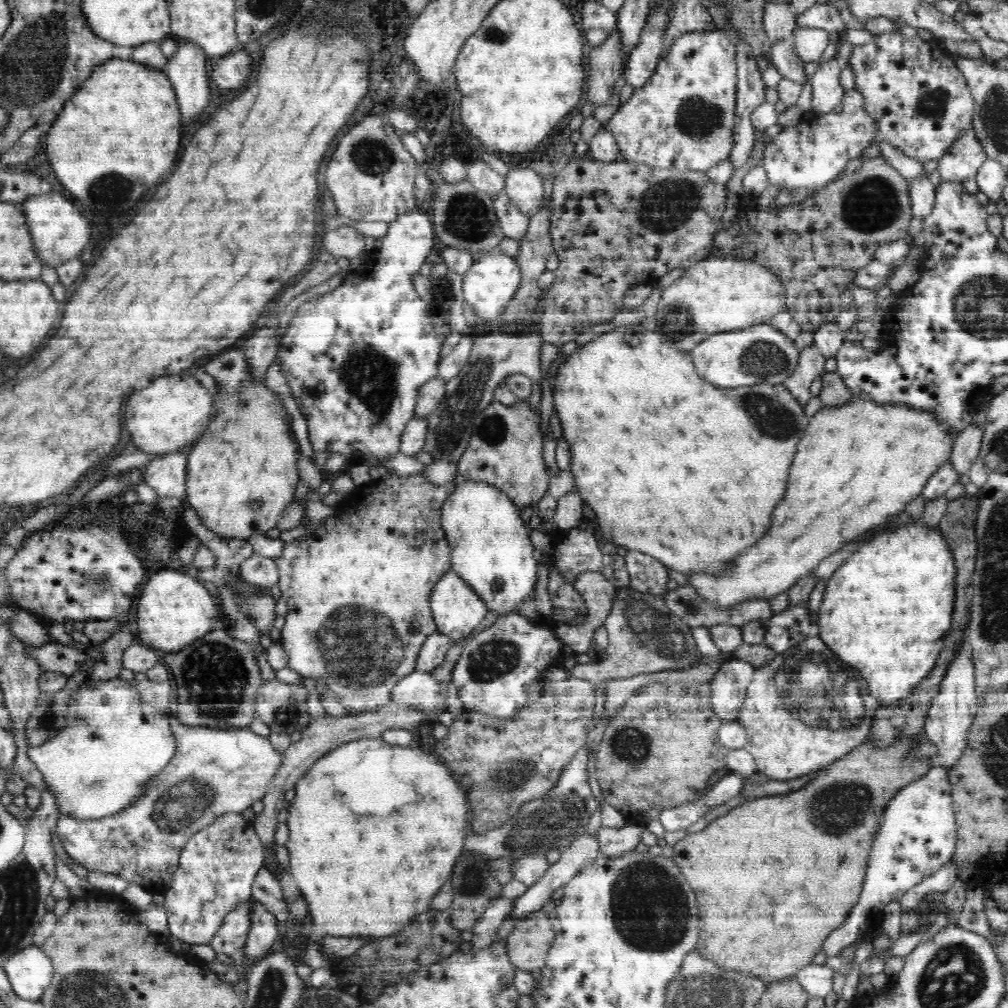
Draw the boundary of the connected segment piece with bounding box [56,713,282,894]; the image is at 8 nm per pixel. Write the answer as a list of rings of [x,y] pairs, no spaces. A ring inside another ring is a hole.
[[[168,713],[168,720],[177,738],[176,754],[166,766],[166,776],[162,776],[162,780],[154,784],[154,792],[150,792],[150,796],[146,796],[146,800],[142,800],[138,808],[130,808],[130,812],[122,812],[122,816],[110,815],[106,824],[74,824],[71,816],[60,815],[56,830],[67,854],[88,871],[115,874],[131,884],[143,886],[153,894],[166,890],[178,868],[179,854],[186,840],[212,824],[218,816],[242,813],[256,800],[261,800],[282,764],[282,753],[274,749],[270,739],[249,729],[220,731],[207,727],[188,727],[171,713]]]

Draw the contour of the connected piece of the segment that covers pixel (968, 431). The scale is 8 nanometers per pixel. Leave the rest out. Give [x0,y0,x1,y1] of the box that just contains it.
[949,424,982,477]

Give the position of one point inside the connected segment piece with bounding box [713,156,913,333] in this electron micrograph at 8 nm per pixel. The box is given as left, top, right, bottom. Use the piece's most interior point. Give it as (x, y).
(816, 247)

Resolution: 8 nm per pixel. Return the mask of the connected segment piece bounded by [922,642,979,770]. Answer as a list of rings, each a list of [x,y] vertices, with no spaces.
[[[964,642],[960,646],[962,646],[962,650],[960,650],[958,658],[952,660],[946,676],[940,682],[940,690],[935,693],[932,699],[932,704],[928,708],[926,726],[924,726],[926,730],[922,730],[931,742],[937,744],[938,754],[934,766],[939,766],[946,770],[960,762],[964,746],[966,746],[966,738],[968,738],[968,733],[971,732],[975,714],[979,709],[978,695],[976,695],[975,691],[974,663],[972,658],[964,654]]]

